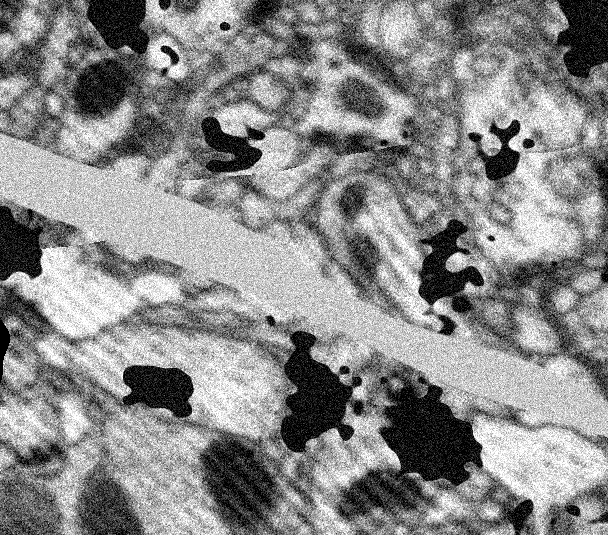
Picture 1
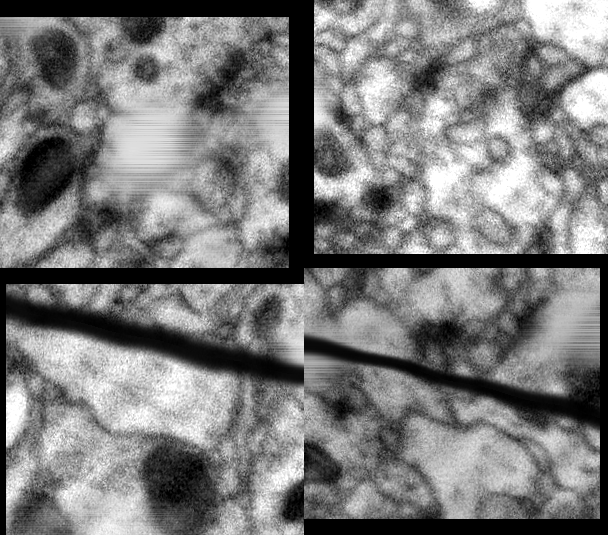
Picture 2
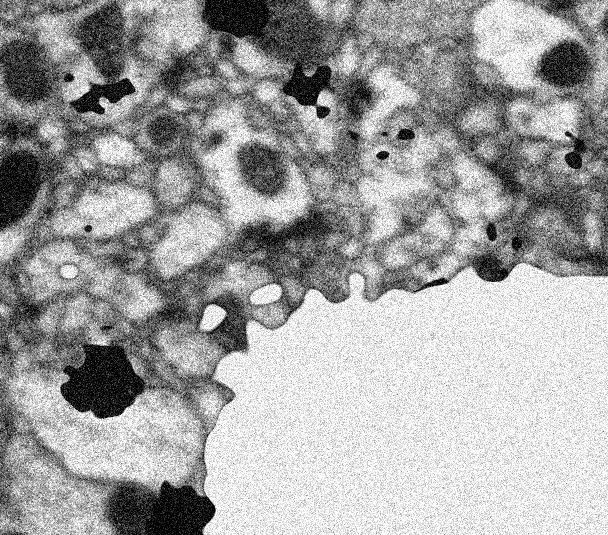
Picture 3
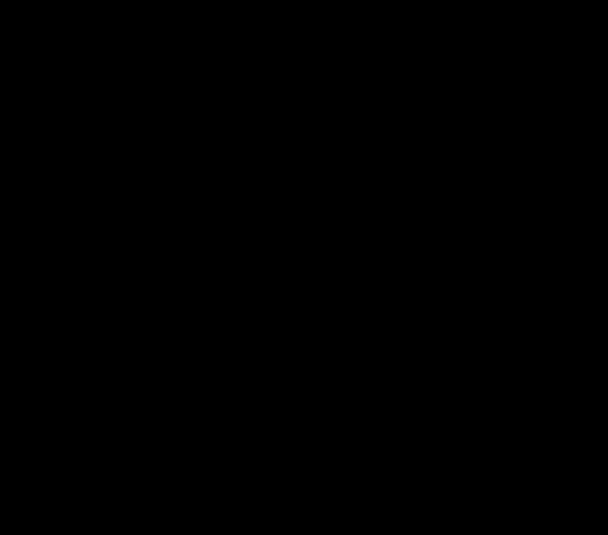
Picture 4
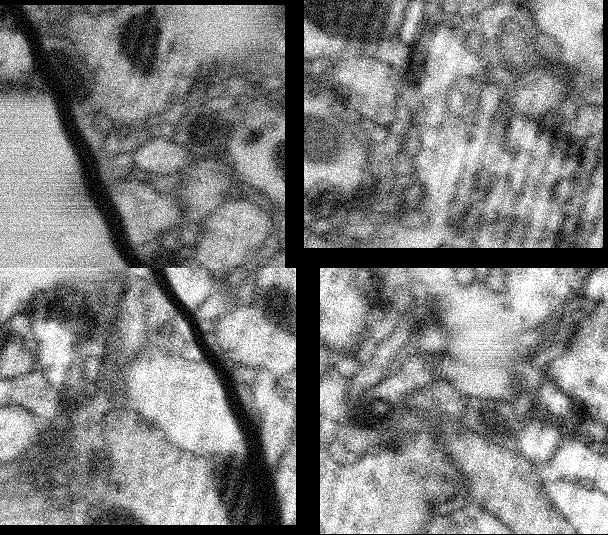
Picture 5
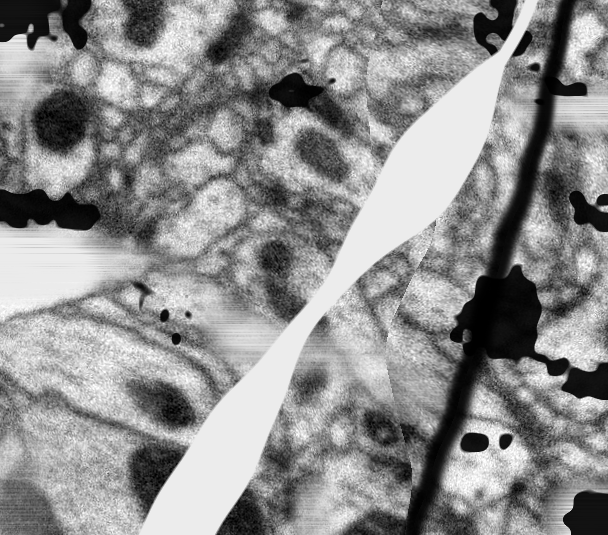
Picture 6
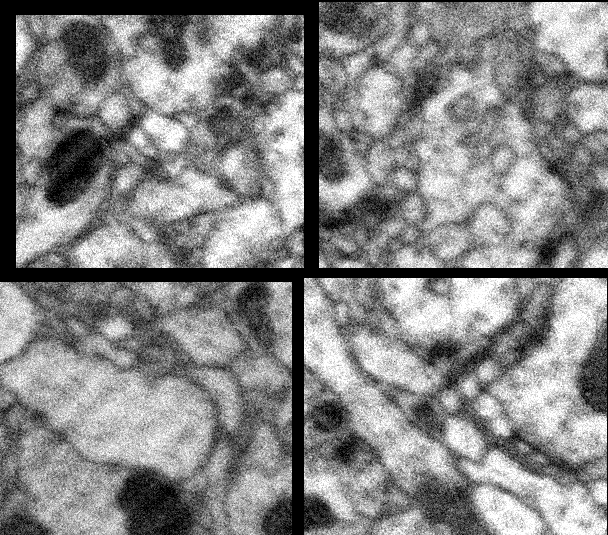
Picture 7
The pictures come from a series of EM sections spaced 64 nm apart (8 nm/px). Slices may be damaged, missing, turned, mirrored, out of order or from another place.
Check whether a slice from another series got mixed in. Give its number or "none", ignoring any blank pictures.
none

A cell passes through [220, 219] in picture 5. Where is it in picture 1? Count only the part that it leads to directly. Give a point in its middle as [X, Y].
[269, 156]

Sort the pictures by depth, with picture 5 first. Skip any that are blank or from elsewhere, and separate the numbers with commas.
5, 3, 7, 2, 1, 6

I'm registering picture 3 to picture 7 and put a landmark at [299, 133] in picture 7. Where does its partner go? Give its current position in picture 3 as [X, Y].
[237, 139]

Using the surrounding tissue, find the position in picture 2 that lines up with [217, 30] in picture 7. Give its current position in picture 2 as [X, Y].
[190, 38]

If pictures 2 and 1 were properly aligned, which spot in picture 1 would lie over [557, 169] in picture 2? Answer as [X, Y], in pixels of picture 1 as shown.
[586, 96]

